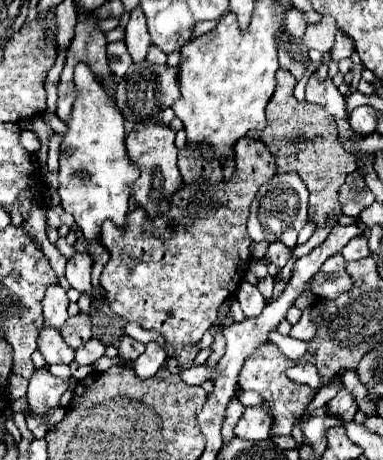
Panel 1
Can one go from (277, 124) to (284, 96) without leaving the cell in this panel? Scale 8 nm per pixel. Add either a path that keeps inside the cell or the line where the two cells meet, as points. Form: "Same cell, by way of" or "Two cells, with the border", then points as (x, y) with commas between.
Same cell, by way of (284, 111)

